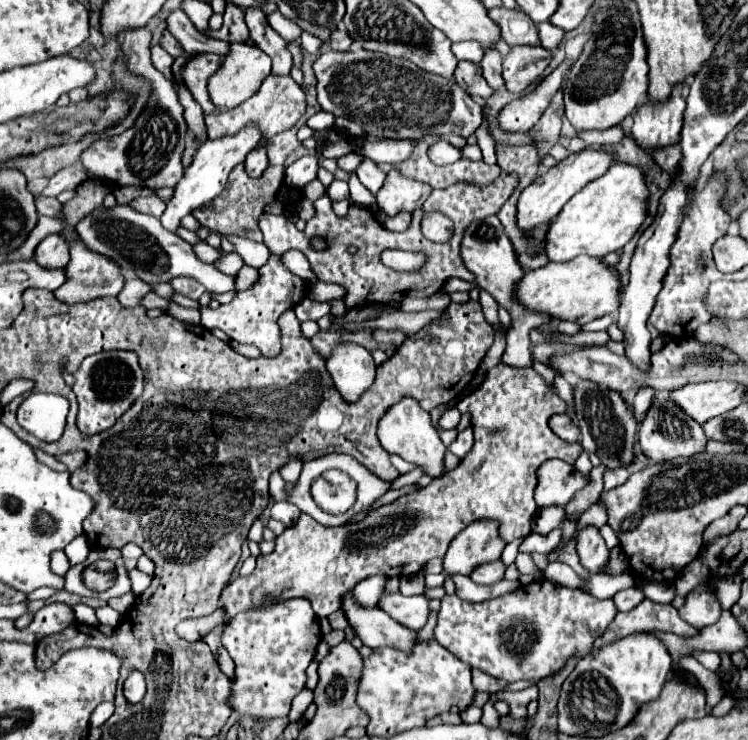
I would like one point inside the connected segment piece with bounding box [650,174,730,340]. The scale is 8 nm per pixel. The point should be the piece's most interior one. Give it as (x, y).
(678, 312)

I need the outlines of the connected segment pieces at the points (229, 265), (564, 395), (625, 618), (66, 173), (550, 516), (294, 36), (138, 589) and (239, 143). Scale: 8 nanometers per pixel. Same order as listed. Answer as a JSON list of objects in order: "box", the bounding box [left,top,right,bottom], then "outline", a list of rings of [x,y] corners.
[{"box":[215,252,245,275],"outline":[[[233,252],[230,254],[224,254],[220,260],[215,262],[215,266],[218,268],[218,270],[224,272],[225,274],[236,275],[237,273],[233,273],[233,267],[235,265],[235,267],[239,267],[237,270],[240,270],[242,268],[241,263],[243,267],[245,265],[244,261],[239,256],[239,254]]]},{"box":[554,374,574,418],"outline":[[[557,374],[554,379],[554,387],[560,398],[568,404],[568,416],[574,418],[574,392],[570,384],[564,379],[563,376]]]},{"box":[594,600,698,648],"outline":[[[642,600],[636,608],[630,612],[618,612],[612,620],[612,624],[606,628],[606,632],[594,642],[594,648],[602,648],[606,644],[612,644],[626,634],[634,632],[674,632],[678,636],[694,636],[698,630],[694,630],[690,624],[686,624],[678,610],[672,604],[658,604],[652,600]]]},{"box":[42,166,88,198],"outline":[[[76,166],[62,168],[62,170],[58,170],[58,172],[50,178],[48,186],[42,190],[42,196],[44,196],[44,198],[56,198],[60,192],[70,190],[70,188],[72,188],[70,176],[74,176],[74,188],[78,188],[78,186],[88,178],[86,170],[80,170],[80,168],[76,168]]]},{"box":[532,506,564,534],"outline":[[[548,506],[548,508],[542,508],[532,524],[532,532],[538,532],[538,534],[548,534],[550,530],[558,528],[564,520],[564,508],[562,506]]]},{"box":[268,10,302,40],"outline":[[[278,10],[274,14],[268,14],[270,26],[284,38],[284,40],[300,40],[302,30],[296,26],[296,22],[290,22],[286,16],[282,16]]]},{"box":[128,568,150,596],"outline":[[[134,568],[134,570],[130,570],[128,572],[130,574],[130,578],[132,578],[132,586],[134,586],[134,594],[136,596],[140,596],[148,586],[150,586],[150,578],[144,574],[144,572],[140,572],[138,568]]]},{"box":[162,126,262,232],"outline":[[[248,126],[248,130],[242,130],[234,136],[226,136],[226,138],[216,138],[216,140],[206,140],[206,144],[202,144],[194,158],[192,164],[184,170],[182,180],[176,184],[174,194],[170,196],[170,200],[166,202],[166,210],[162,214],[162,226],[176,232],[180,228],[180,220],[186,214],[192,214],[198,206],[204,206],[208,202],[212,202],[216,196],[220,196],[220,192],[224,190],[226,182],[228,182],[228,174],[232,172],[232,168],[242,162],[246,158],[246,154],[250,150],[254,150],[260,142],[262,134],[260,130],[256,130],[254,126]]]}]

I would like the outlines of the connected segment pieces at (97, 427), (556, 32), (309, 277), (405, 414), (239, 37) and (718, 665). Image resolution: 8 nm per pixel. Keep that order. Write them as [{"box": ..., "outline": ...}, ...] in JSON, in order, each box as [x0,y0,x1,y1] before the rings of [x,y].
[{"box":[74,350,144,434],"outline":[[[110,350],[98,352],[80,364],[78,372],[74,374],[74,394],[80,404],[78,412],[78,428],[82,434],[96,434],[108,430],[116,424],[116,420],[134,404],[134,400],[144,390],[144,370],[138,362],[138,354],[130,350]]]},{"box":[538,22,566,50],"outline":[[[542,22],[542,24],[538,24],[540,44],[542,44],[544,48],[548,48],[548,50],[554,50],[554,48],[562,42],[564,34],[566,34],[564,30],[560,30],[558,26],[552,26],[550,22]]]},{"box":[280,250,318,288],"outline":[[[286,250],[286,252],[280,256],[280,260],[282,260],[282,264],[284,264],[292,274],[296,274],[298,278],[302,278],[302,280],[308,284],[308,288],[312,288],[312,286],[318,282],[316,274],[314,274],[314,270],[312,270],[312,266],[310,266],[310,262],[308,262],[308,258],[306,258],[300,250]]]},{"box":[378,396,446,478],"outline":[[[412,396],[400,398],[394,406],[390,406],[384,412],[384,416],[378,422],[378,438],[388,452],[400,454],[404,460],[414,462],[416,466],[422,466],[428,476],[436,478],[442,474],[442,458],[446,452],[446,446],[440,440],[440,432],[432,424],[430,412],[422,410],[418,400],[414,400]]]},{"box":[201,2,250,42],"outline":[[[230,2],[224,12],[222,28],[217,31],[208,29],[201,33],[208,37],[226,40],[226,42],[248,42],[248,38],[250,38],[248,26],[246,26],[246,22],[242,22],[242,8],[236,4],[230,4]]]},{"box":[694,652,722,672],"outline":[[[700,652],[700,654],[694,654],[694,658],[708,670],[712,672],[720,672],[722,670],[722,662],[720,662],[720,656],[716,652]]]}]

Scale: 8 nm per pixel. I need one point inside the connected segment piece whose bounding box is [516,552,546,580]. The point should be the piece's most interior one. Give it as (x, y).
(525, 564)

